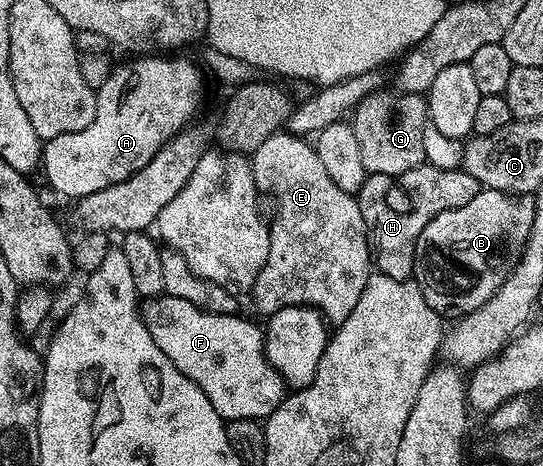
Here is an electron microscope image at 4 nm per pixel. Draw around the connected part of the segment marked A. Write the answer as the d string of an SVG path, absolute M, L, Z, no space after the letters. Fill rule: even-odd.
M143 54L131 58L128 64L112 71L97 89L95 117L85 130L62 132L43 145L42 175L47 175L51 188L63 196L82 198L97 190L105 190L117 182L125 182L137 170L144 168L169 141L192 123L195 111L203 100L203 76L195 64L187 60L171 60L167 54Z

